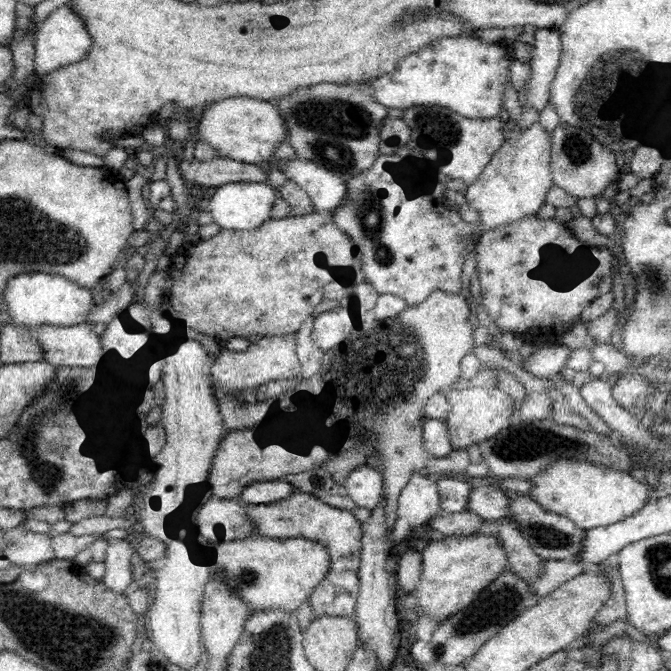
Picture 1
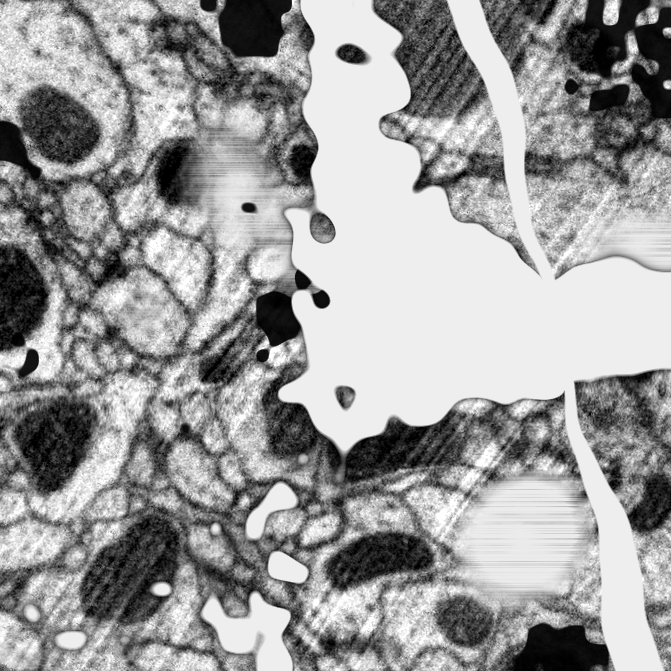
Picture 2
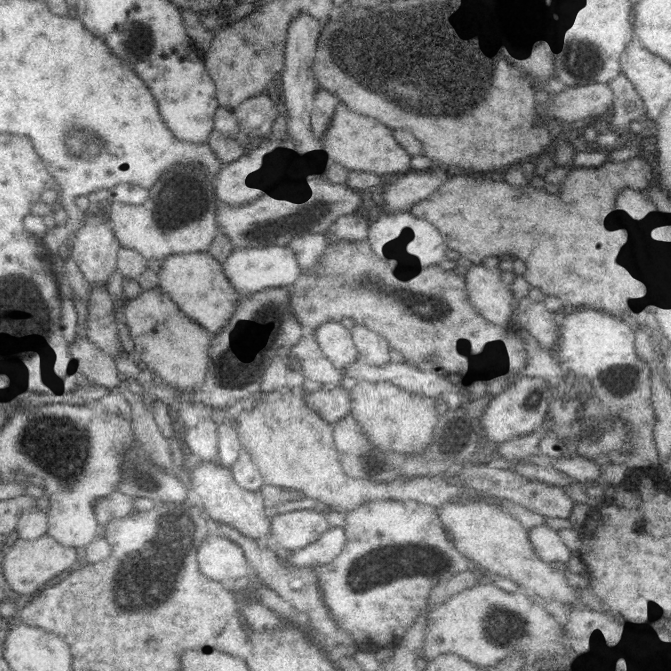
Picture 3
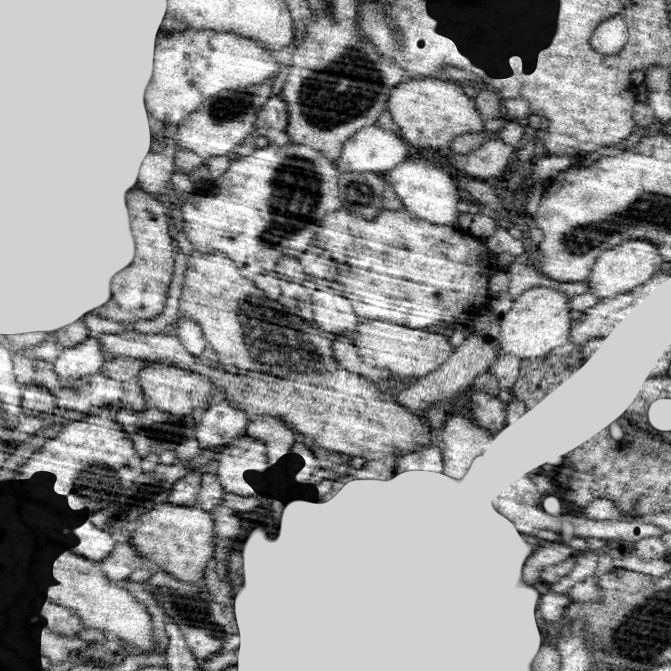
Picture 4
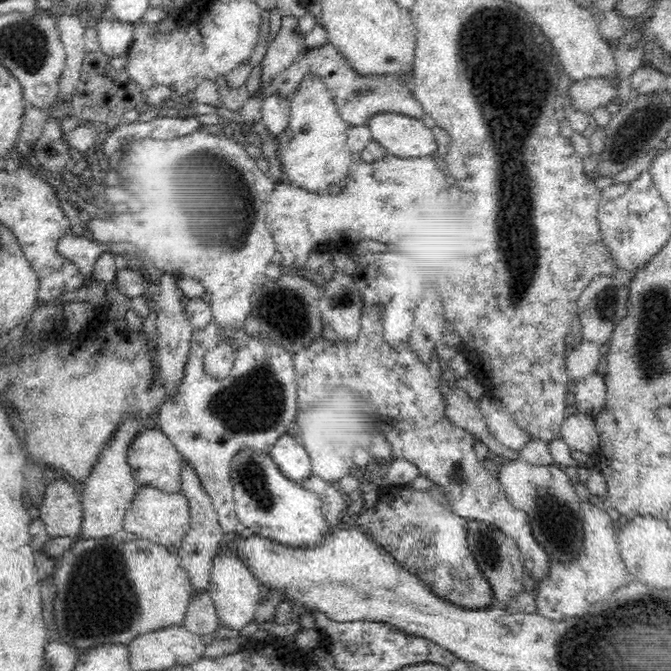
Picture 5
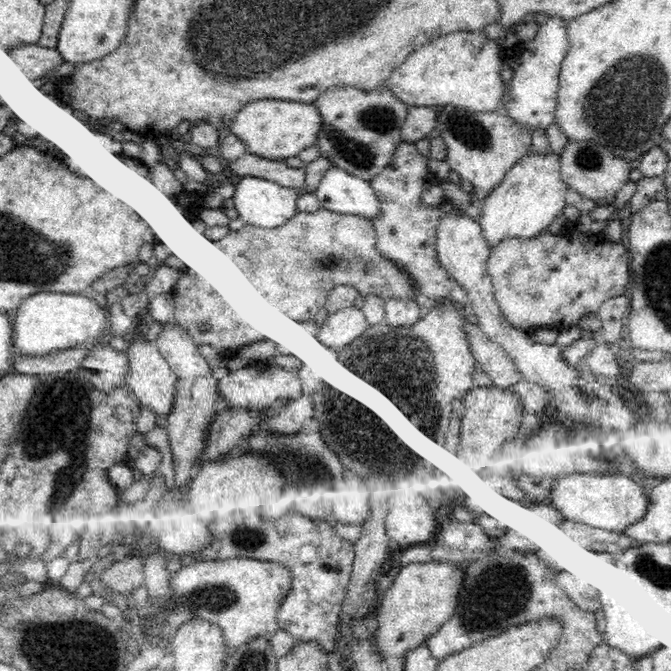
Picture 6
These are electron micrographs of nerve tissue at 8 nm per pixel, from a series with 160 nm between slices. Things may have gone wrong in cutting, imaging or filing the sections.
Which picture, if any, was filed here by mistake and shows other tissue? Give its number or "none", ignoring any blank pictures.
5

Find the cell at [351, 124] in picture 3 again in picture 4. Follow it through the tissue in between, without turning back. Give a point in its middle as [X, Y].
[427, 113]

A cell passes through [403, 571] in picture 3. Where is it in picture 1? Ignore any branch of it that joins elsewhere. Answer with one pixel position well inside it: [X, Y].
[304, 516]

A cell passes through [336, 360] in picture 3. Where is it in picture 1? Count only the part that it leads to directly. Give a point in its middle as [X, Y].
[328, 331]

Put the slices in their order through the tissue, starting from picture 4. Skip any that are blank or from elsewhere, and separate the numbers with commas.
4, 1, 6, 2, 3

